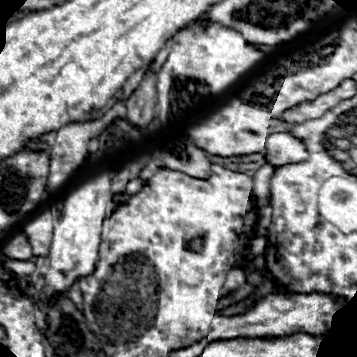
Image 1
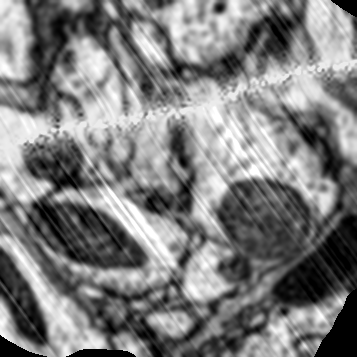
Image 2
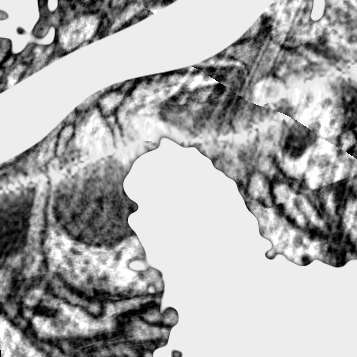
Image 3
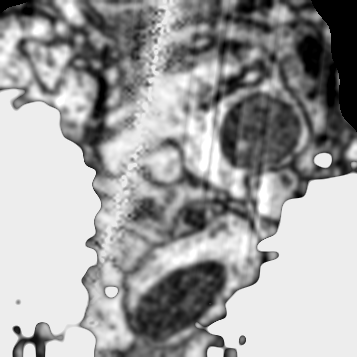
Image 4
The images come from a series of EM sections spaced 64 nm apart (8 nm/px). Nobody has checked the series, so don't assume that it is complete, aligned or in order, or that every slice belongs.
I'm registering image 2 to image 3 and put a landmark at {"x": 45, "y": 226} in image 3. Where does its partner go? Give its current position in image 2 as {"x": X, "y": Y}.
{"x": 319, "y": 226}

